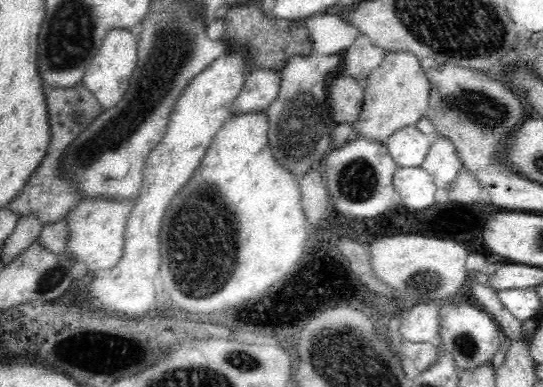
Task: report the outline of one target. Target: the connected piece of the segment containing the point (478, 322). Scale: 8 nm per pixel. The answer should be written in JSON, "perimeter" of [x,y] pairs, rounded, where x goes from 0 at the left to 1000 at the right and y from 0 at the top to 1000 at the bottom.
{"perimeter":[[[827,786],[814,793],[820,817],[814,829],[812,866],[823,907],[838,943],[856,959],[875,959],[886,943],[901,943],[923,897],[924,860],[908,824],[867,786]]]}

